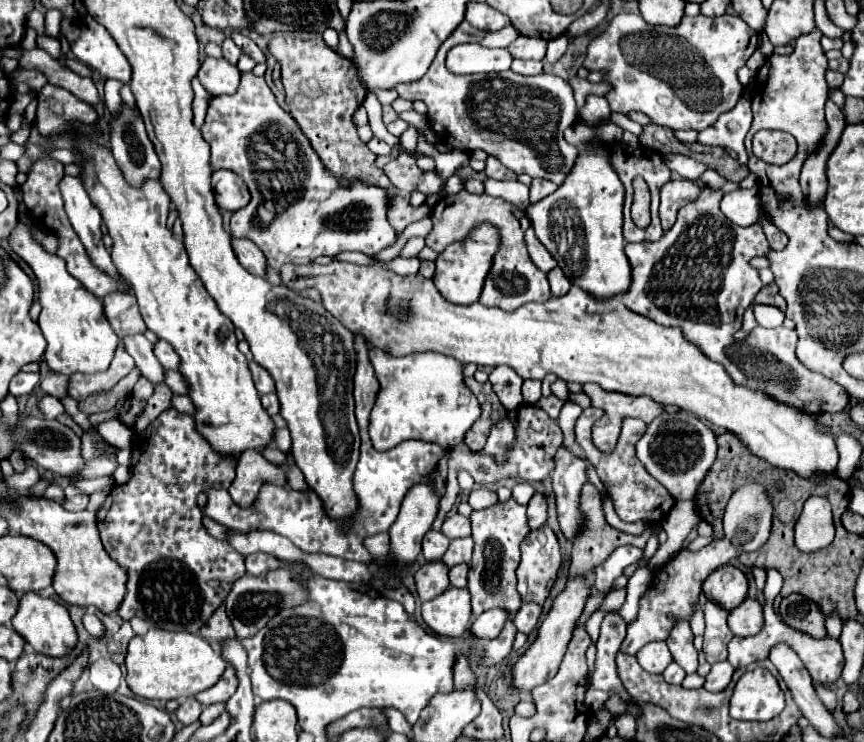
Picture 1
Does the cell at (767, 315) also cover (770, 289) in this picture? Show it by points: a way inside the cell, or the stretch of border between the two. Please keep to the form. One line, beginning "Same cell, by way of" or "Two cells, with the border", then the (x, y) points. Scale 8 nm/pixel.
Two cells, with the border (755, 304), (768, 304), (777, 308), (782, 308), (785, 311)

